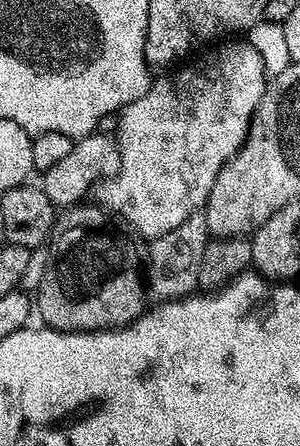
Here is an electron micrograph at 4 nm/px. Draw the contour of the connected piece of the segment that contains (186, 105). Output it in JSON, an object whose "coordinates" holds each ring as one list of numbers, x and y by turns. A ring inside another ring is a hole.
{"coordinates":[[248,40,226,41,229,41,226,45,214,44,206,57,185,63,190,65,182,64,178,73,169,73,158,81,156,78,144,95,116,114,115,140,121,166,116,177,97,182,91,197,102,209,112,213,142,238,167,235,167,231,175,231,183,219,194,216,209,198,221,168,239,152,249,134,253,113,265,93,267,74,259,51,255,51]]}

